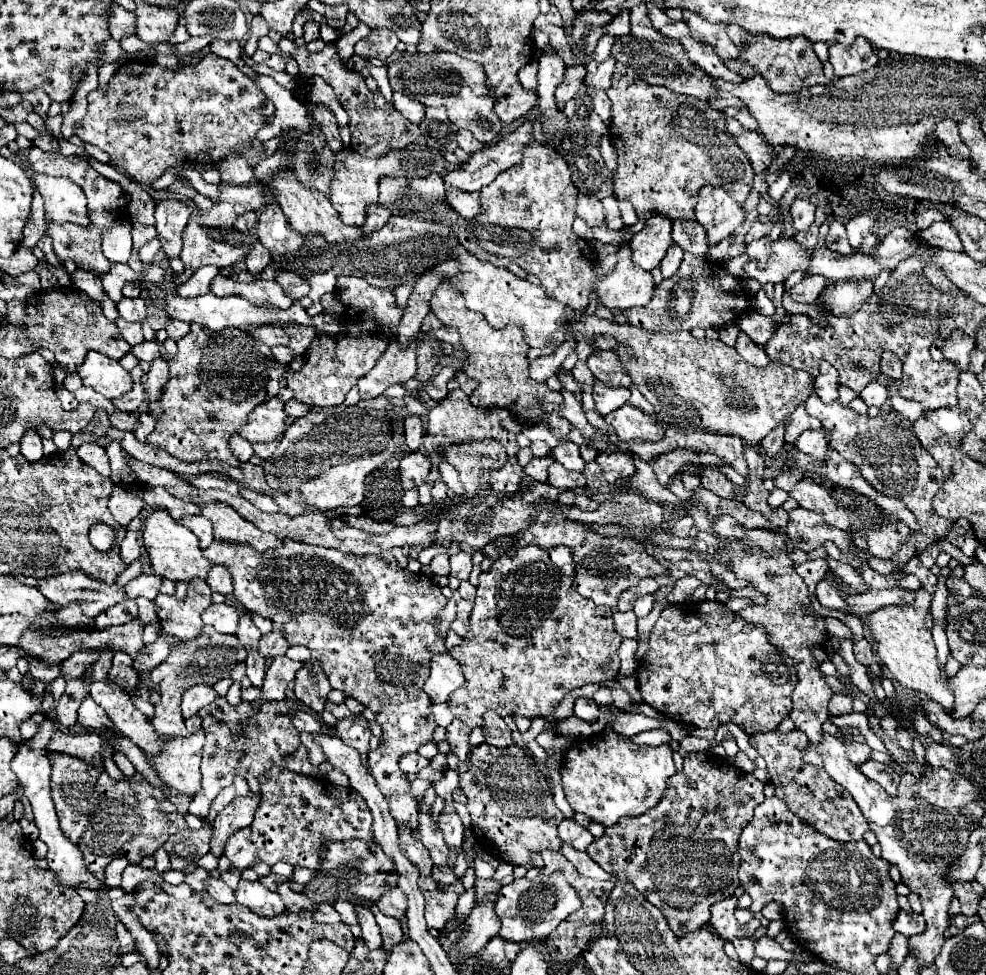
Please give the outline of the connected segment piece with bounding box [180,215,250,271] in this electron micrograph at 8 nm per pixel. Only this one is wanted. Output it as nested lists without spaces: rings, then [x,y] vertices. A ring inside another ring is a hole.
[[[194,215],[188,221],[182,233],[182,239],[184,239],[184,249],[182,249],[180,259],[186,265],[186,269],[194,269],[194,271],[204,265],[230,267],[242,261],[250,249],[250,245],[236,247],[236,245],[228,245],[222,241],[210,239],[206,235],[206,229],[202,229],[202,223]]]

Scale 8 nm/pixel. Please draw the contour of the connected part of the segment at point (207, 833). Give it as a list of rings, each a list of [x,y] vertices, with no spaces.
[[[186,829],[182,833],[172,835],[164,845],[166,853],[170,855],[172,869],[184,869],[188,863],[206,855],[210,851],[211,837],[212,829]]]

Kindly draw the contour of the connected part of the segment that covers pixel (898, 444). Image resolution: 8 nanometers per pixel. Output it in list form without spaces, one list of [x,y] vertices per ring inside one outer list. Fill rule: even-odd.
[[[812,391],[810,397],[804,401],[804,407],[808,415],[822,421],[828,433],[828,445],[834,447],[846,461],[854,463],[860,471],[860,475],[878,491],[890,497],[900,499],[914,515],[920,525],[918,531],[914,531],[914,537],[918,541],[904,541],[900,549],[892,555],[892,563],[896,569],[902,569],[910,557],[920,555],[930,543],[936,543],[948,535],[952,529],[952,521],[944,519],[934,513],[932,509],[932,497],[944,483],[942,469],[936,465],[932,455],[920,445],[918,437],[912,433],[912,429],[898,427],[894,423],[886,423],[884,419],[872,419],[868,415],[858,415],[854,409],[844,409],[840,401],[831,404],[822,403],[820,397]]]

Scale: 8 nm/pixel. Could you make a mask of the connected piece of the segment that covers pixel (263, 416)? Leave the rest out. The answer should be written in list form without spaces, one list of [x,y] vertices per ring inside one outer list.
[[[272,397],[250,411],[248,423],[238,433],[252,443],[276,441],[276,437],[280,437],[286,429],[286,417],[288,415],[284,411],[284,403],[278,397]]]

